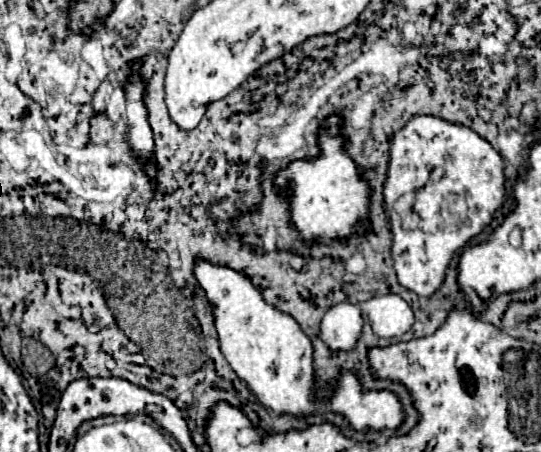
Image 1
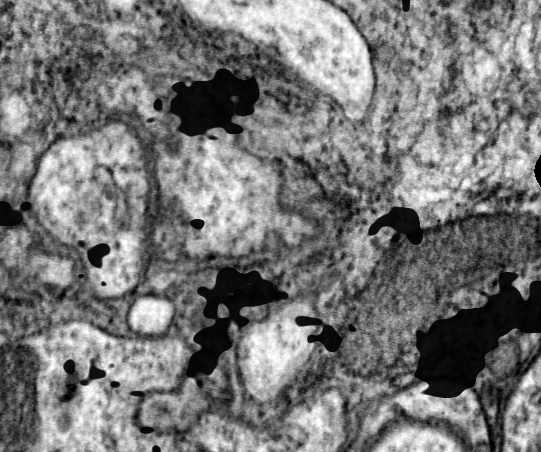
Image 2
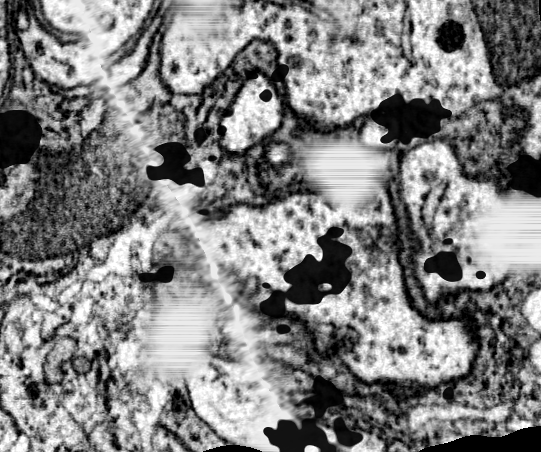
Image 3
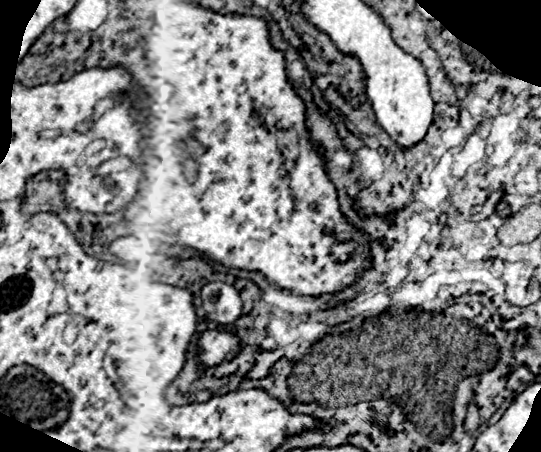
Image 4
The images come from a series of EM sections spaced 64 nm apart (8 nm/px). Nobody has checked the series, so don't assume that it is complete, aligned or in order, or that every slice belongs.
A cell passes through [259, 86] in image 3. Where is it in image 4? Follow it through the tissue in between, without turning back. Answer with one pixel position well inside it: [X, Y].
[216, 345]

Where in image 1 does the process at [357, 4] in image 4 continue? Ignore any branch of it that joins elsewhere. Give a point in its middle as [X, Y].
[234, 36]

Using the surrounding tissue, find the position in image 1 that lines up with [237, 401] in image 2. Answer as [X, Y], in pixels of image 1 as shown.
[303, 401]

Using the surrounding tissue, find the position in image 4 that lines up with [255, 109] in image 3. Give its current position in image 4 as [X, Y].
[214, 350]

